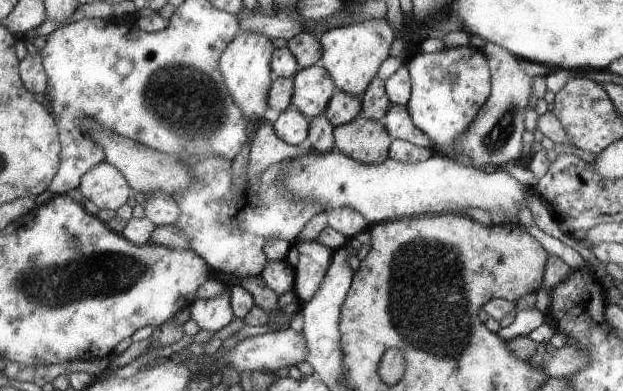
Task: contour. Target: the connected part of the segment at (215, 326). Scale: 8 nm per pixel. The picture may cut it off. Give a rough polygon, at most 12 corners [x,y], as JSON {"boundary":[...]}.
{"boundary":[[228,290],[212,299],[198,297],[192,321],[210,333],[235,319]]}

